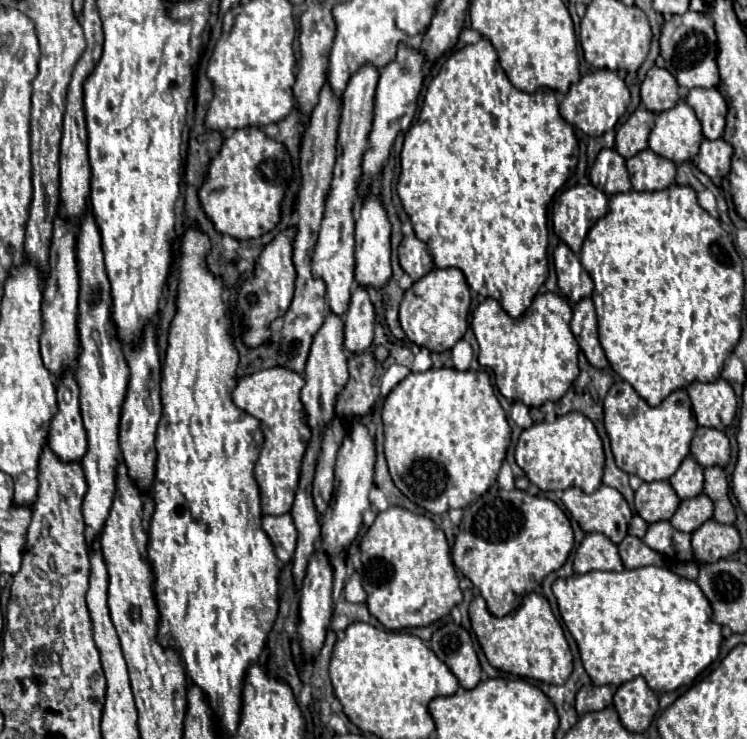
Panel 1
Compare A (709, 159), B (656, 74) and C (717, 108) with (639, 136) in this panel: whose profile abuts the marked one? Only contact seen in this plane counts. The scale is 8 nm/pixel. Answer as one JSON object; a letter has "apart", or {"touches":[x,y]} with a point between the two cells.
{"A":"apart","B":{"touches":[649,109]},"C":"apart"}

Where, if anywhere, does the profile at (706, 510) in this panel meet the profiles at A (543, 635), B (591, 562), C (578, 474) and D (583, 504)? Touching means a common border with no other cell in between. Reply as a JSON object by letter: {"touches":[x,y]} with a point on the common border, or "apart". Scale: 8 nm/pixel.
{"A":"apart","B":"apart","C":"apart","D":"apart"}

